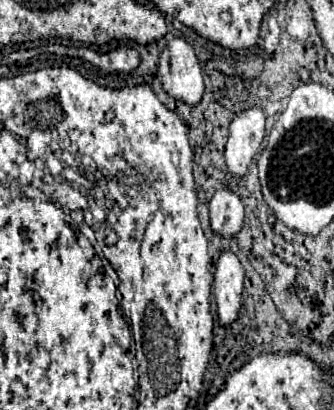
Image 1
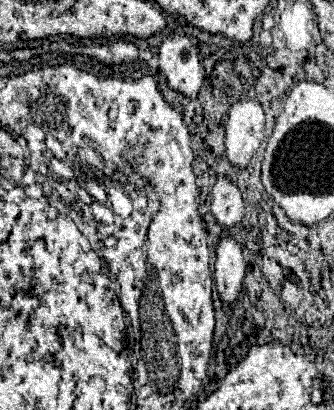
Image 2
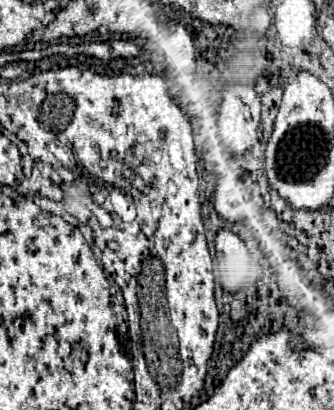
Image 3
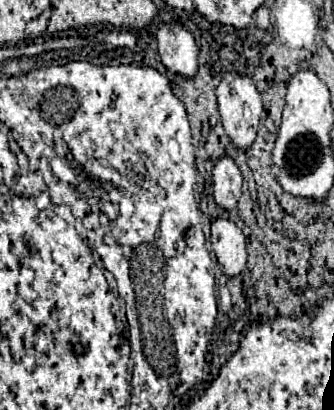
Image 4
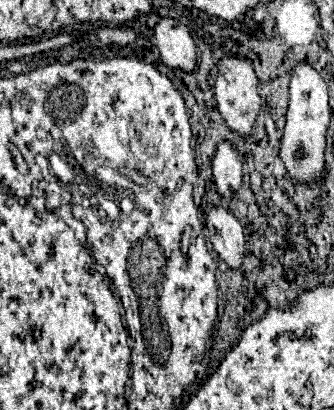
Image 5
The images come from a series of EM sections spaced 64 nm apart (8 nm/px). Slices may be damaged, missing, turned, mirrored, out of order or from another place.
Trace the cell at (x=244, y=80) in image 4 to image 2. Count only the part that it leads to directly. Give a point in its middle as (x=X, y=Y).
(x=244, y=130)

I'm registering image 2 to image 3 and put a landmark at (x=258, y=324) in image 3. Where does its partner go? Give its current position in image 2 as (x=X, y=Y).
(x=256, y=320)

